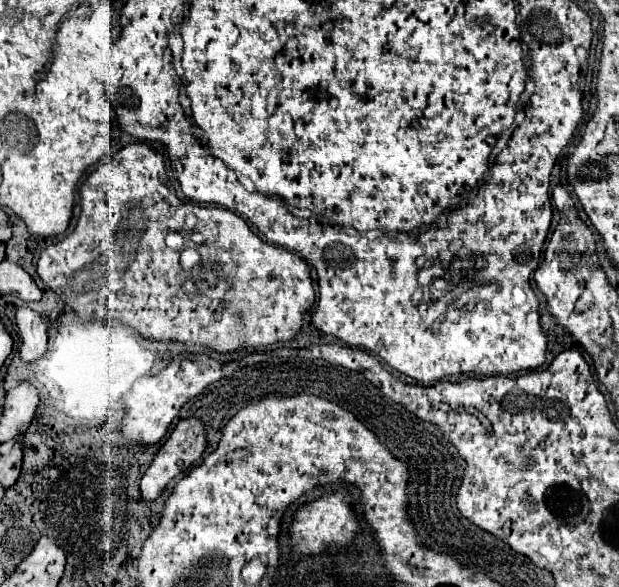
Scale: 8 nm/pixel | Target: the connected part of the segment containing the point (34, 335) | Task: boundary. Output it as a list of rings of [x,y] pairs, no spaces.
[[[18,307],[16,309],[16,325],[18,335],[22,339],[20,345],[20,359],[22,361],[36,361],[46,353],[46,325],[38,313],[34,313],[30,307]]]

